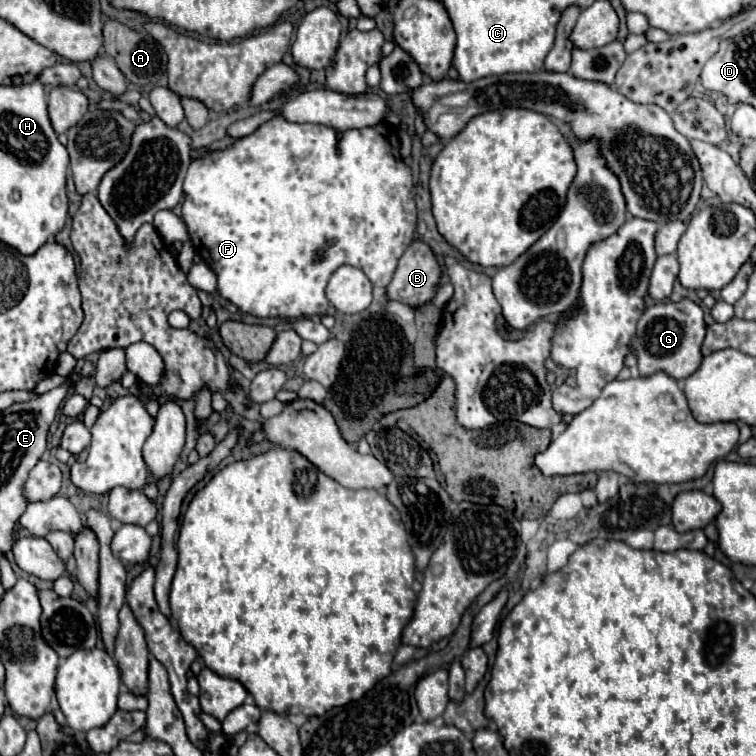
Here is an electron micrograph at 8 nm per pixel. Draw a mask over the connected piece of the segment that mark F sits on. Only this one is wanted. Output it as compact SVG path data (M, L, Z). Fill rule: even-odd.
M274 118L262 124L256 132L234 140L224 150L212 150L196 160L192 160L186 180L184 180L184 202L182 202L182 220L188 228L190 240L196 254L216 272L218 288L216 292L238 306L238 310L258 316L258 318L278 318L278 320L300 320L312 316L324 316L328 310L328 298L324 294L328 278L342 264L360 268L376 288L386 288L392 280L402 252L412 244L416 232L416 202L414 202L414 184L412 168L404 164L400 156L400 138L398 128L380 122L366 128L350 128L340 138L336 138L334 128L322 124L292 124L284 118Z

